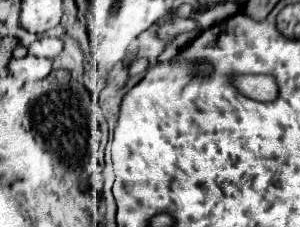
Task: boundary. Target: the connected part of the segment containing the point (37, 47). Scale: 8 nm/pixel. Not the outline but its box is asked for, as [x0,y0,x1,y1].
[28,37,62,57]

